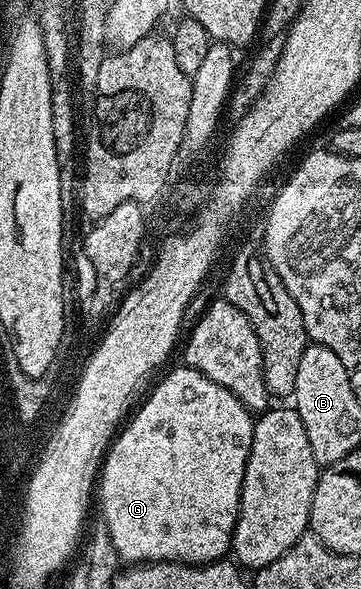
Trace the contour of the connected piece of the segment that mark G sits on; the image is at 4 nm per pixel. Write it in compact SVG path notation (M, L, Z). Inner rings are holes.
M184 364L178 365L178 370L173 370L153 391L149 394L149 399L136 407L135 413L128 419L127 425L114 437L104 459L103 465L99 471L99 494L101 490L101 514L105 517L103 529L109 534L109 543L113 546L113 553L122 563L125 564L148 564L150 562L184 562L187 566L204 566L206 562L220 562L230 553L233 545L233 529L237 523L237 514L241 510L241 489L243 488L243 472L247 468L247 456L251 452L251 440L253 439L253 423L254 415L244 404L231 392L227 392L227 388L223 388L223 384L215 384L215 380L207 380L207 376L203 376L197 370L191 369L190 366Z

